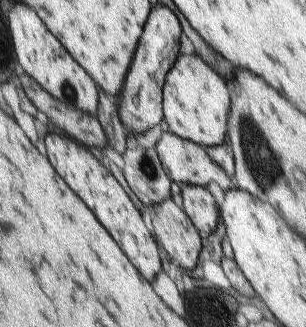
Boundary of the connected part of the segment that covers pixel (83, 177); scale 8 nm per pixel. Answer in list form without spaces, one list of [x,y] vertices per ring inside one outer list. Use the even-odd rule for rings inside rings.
[[[57,134],[43,135],[47,147],[49,161],[59,173],[63,173],[63,181],[85,202],[85,205],[99,219],[99,223],[111,233],[135,269],[151,283],[162,271],[162,261],[157,253],[157,243],[143,223],[137,207],[131,203],[129,195],[121,187],[119,181],[95,159],[95,156],[83,144],[69,137]]]

